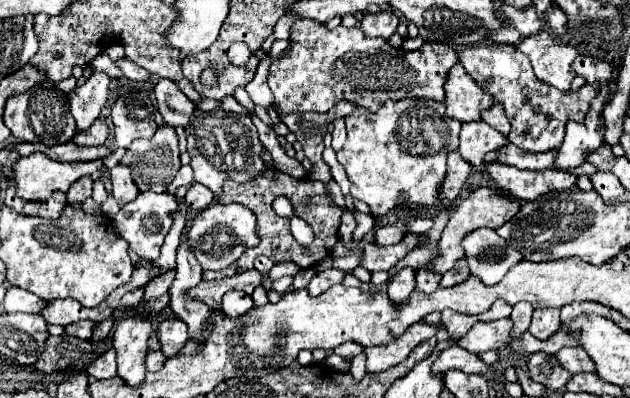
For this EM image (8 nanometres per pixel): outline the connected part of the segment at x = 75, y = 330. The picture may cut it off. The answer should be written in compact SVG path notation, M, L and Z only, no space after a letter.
M81 321L81 323L73 323L73 325L65 327L65 333L71 333L71 335L81 337L81 339L91 339L95 325L97 325L97 323L93 323L93 321Z

